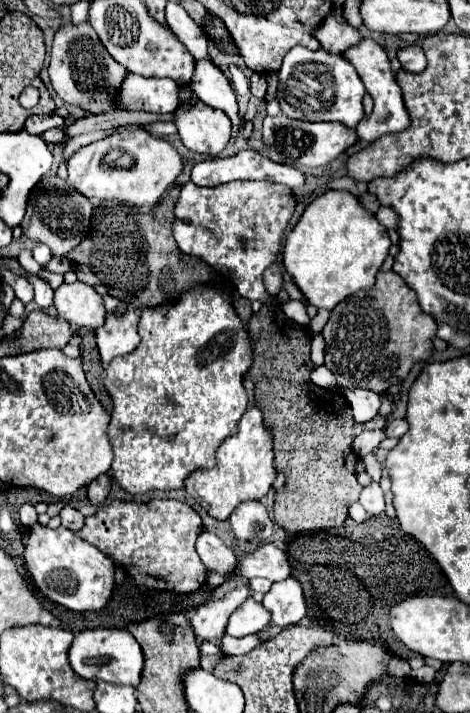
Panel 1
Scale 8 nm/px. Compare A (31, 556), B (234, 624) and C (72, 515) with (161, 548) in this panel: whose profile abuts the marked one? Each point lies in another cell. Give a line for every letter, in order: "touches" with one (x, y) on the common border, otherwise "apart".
A: touches (96, 547)
B: apart
C: touches (82, 526)

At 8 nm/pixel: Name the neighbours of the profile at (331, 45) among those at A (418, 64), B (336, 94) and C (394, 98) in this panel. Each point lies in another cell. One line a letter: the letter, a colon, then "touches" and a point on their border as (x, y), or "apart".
A: apart
B: touches (330, 52)
C: touches (352, 46)

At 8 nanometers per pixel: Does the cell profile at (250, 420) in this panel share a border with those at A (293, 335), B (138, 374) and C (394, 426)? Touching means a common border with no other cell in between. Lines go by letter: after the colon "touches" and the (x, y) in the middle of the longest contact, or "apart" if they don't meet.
A: touches (271, 436)
B: touches (217, 449)
C: apart

